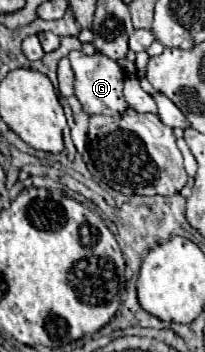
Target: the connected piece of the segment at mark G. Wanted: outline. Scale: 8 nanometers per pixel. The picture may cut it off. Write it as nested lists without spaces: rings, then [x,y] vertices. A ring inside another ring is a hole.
[[[73,50],[69,54],[69,60],[71,60],[73,72],[75,72],[75,96],[89,116],[95,116],[95,114],[119,116],[121,112],[127,110],[129,104],[125,102],[125,96],[123,96],[125,70],[115,60],[111,60],[99,52],[93,56],[87,56],[81,50]]]

